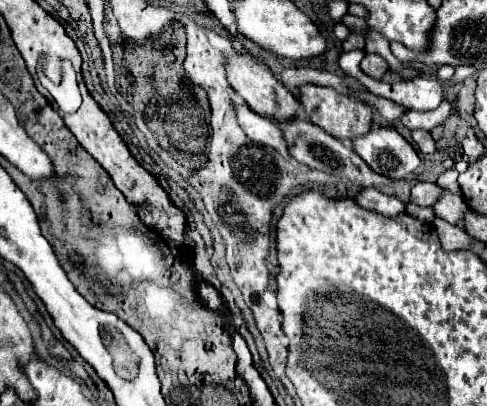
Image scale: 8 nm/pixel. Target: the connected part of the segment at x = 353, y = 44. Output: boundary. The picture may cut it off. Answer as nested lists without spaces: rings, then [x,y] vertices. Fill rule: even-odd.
[[[353,32],[349,35],[349,37],[345,41],[342,42],[342,50],[344,52],[364,48],[365,48],[364,36]]]

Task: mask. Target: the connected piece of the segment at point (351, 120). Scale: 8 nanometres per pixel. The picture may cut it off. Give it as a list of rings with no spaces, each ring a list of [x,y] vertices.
[[[303,84],[299,88],[299,102],[305,108],[307,118],[317,124],[319,128],[323,128],[327,134],[335,136],[335,138],[353,138],[353,136],[361,136],[365,132],[369,132],[371,126],[371,106],[367,106],[365,102],[335,92],[333,88],[327,86],[317,86],[317,84]]]

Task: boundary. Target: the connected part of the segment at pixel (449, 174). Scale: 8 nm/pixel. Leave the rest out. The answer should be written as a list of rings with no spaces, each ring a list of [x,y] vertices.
[[[455,168],[445,170],[445,172],[439,176],[437,186],[441,186],[443,190],[449,190],[449,192],[461,196],[461,190],[459,190],[459,184],[457,184],[457,170],[455,170]]]

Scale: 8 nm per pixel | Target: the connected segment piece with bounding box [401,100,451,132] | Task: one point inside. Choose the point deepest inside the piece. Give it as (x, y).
(426, 121)

